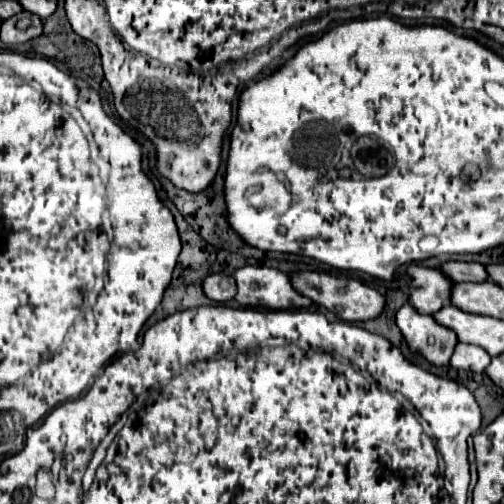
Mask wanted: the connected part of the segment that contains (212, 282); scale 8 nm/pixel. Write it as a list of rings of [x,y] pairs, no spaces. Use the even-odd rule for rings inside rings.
[[[210,274],[204,278],[204,294],[214,302],[228,302],[236,296],[236,280],[224,274]]]

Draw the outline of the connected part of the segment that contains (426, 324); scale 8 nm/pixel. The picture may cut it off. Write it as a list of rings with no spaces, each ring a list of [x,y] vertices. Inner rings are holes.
[[[406,304],[396,312],[396,324],[402,330],[408,346],[420,350],[434,366],[446,366],[458,344],[456,334],[438,324],[432,316],[420,314],[414,306]]]

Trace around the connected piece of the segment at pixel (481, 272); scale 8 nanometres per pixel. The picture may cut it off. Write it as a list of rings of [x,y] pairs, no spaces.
[[[446,262],[440,270],[444,270],[454,282],[484,282],[490,278],[488,270],[476,262]]]

